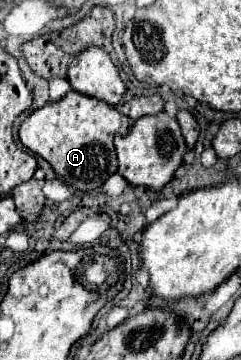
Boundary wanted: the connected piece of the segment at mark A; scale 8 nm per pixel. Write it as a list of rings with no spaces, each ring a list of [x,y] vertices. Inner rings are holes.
[[[69,90],[61,100],[49,102],[27,116],[19,128],[19,140],[27,150],[45,158],[57,176],[73,190],[95,192],[111,174],[117,172],[113,138],[115,134],[125,136],[129,124],[129,118],[119,114],[117,108]]]

